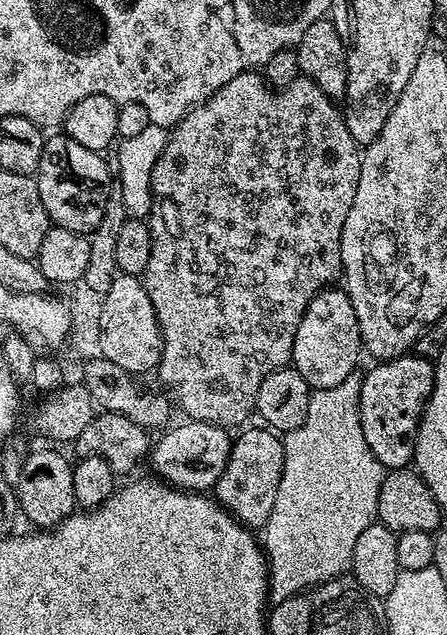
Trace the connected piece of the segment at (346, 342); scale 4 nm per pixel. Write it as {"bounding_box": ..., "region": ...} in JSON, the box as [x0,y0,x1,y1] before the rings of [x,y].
{"bounding_box":[291,289,362,391],"region":[[[325,289],[310,301],[298,333],[294,337],[291,366],[302,373],[309,387],[321,391],[346,381],[357,370],[362,356],[358,317],[348,292],[343,289]]]}

